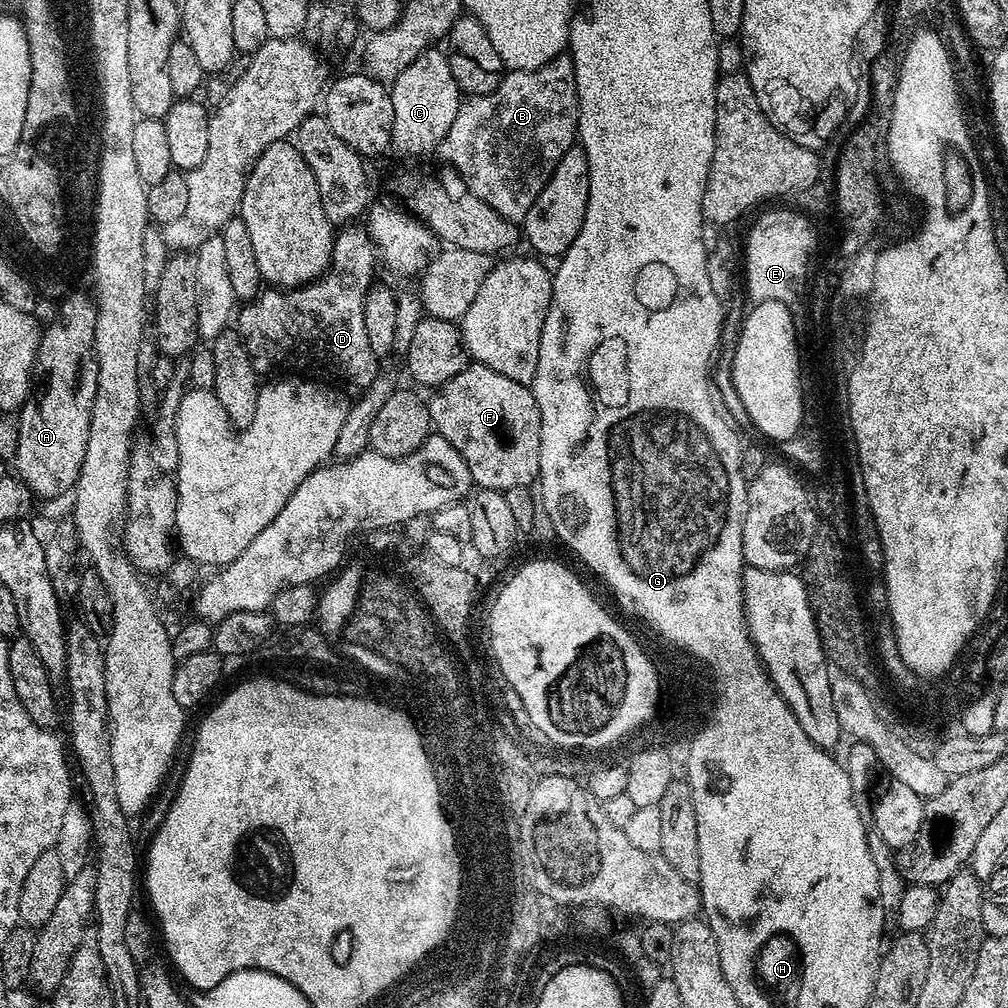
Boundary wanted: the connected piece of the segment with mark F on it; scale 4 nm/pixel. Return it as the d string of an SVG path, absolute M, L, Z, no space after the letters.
M472 362L454 378L450 378L450 382L441 384L433 396L436 397L429 399L427 406L435 435L446 438L446 442L450 442L450 446L462 454L466 466L470 466L473 485L505 493L511 487L529 487L537 483L540 474L542 418L529 385L514 382L490 370L485 364Z

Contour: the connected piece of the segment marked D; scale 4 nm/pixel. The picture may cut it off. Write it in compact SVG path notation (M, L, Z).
M348 226L335 233L332 241L332 263L320 279L293 290L261 291L255 300L245 303L239 309L240 338L250 354L254 370L261 377L271 377L273 374L307 374L312 378L337 376L338 379L360 388L359 390L366 390L376 380L378 357L374 350L370 350L370 342L366 339L366 294L377 279L378 253L367 231L363 227L356 227L360 226Z

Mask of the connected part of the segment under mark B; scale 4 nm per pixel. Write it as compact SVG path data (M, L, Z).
M561 54L533 72L509 71L490 94L461 99L454 123L440 143L438 156L448 163L445 165L451 171L459 174L462 182L466 182L470 194L482 198L486 206L498 210L498 214L506 219L523 222L530 206L534 206L538 194L542 194L546 182L552 177L562 154L577 143L579 131L580 103L572 57Z

